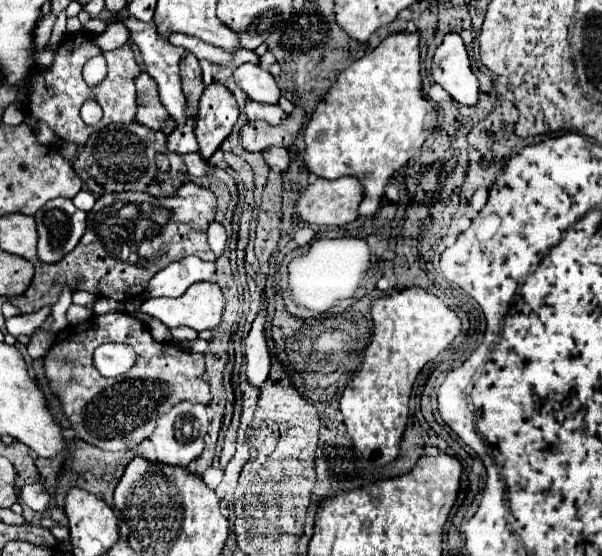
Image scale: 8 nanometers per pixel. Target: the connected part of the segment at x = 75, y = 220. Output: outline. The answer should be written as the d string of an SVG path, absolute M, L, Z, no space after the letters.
M54 198L36 212L38 260L44 264L60 262L80 242L86 230L86 212L78 210L68 198Z

